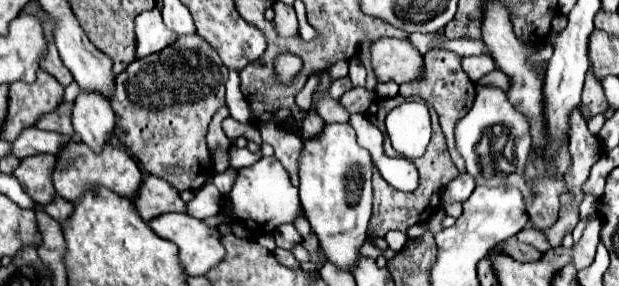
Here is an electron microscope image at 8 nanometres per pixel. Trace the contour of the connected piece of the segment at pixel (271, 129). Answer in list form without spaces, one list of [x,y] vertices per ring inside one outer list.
[[[263,124],[261,126],[263,142],[271,144],[275,150],[275,158],[285,166],[291,182],[299,186],[299,152],[301,152],[301,138],[295,136],[291,130],[281,128],[279,124]]]

